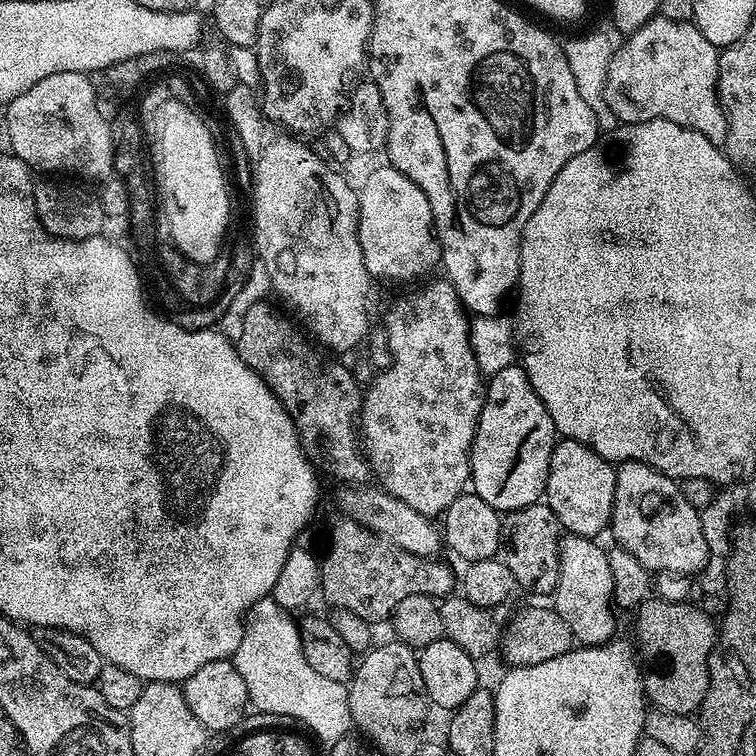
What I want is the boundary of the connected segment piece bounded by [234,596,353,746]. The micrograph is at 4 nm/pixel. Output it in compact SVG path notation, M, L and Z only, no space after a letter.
M271 596L254 602L245 616L242 642L238 642L234 663L238 674L242 674L242 682L246 682L249 705L257 713L278 714L287 719L289 716L305 724L324 746L331 746L349 735L353 722L347 687L318 674L318 670L306 662L306 654L302 654L299 623L293 613L278 606Z

